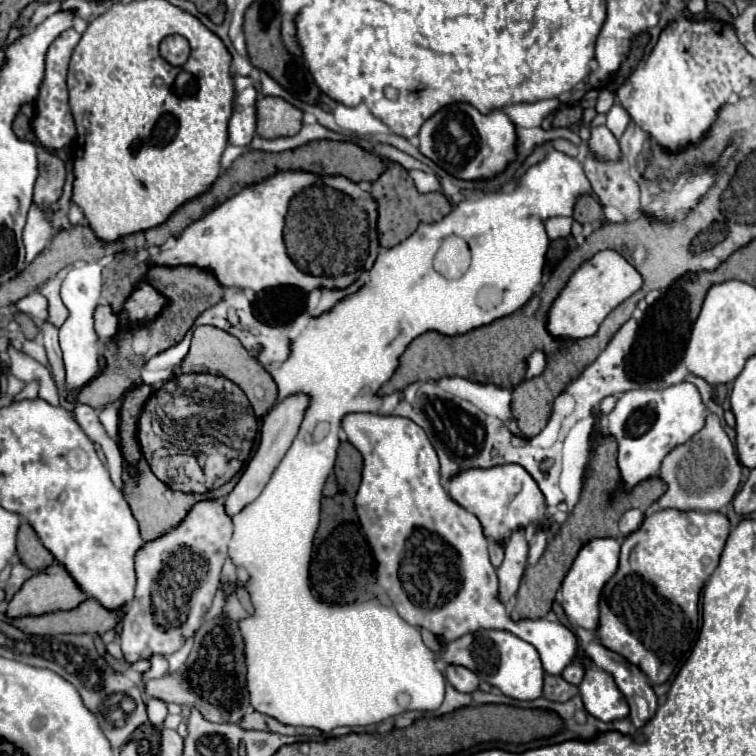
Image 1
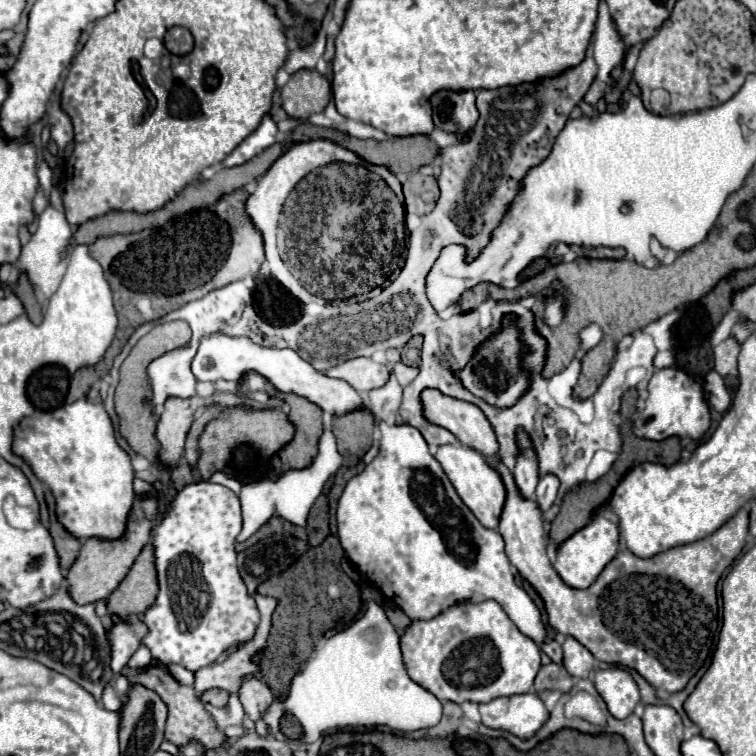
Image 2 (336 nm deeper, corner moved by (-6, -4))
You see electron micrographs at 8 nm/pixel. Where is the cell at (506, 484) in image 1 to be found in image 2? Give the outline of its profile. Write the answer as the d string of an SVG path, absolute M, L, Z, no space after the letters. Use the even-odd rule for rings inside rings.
M458 442L440 446L438 452L436 452L436 460L442 464L448 480L452 482L452 486L460 494L462 502L480 520L480 524L496 530L498 524L500 524L504 502L506 502L506 486L504 486L504 480L502 480L500 472L488 462L488 458L484 454L480 454L478 450L474 450L470 446L458 444Z

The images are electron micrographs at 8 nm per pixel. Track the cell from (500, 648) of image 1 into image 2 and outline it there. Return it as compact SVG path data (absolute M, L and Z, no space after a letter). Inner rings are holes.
M484 600L480 604L462 604L452 606L448 612L432 618L432 620L418 620L406 630L400 640L404 664L408 676L438 696L442 702L490 702L500 696L514 696L526 694L532 690L534 678L540 670L540 648L528 640L516 624L508 618L504 608L496 600Z

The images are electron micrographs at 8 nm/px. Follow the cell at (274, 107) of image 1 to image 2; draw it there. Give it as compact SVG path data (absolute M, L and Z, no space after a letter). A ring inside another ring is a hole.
M300 70L290 76L280 92L282 110L290 118L308 118L330 102L330 84L316 70Z

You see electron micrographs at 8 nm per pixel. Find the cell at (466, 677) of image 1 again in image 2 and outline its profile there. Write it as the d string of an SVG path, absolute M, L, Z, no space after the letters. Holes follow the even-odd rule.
M536 694L496 698L480 704L482 722L490 728L508 730L520 738L530 738L548 720L548 710Z

